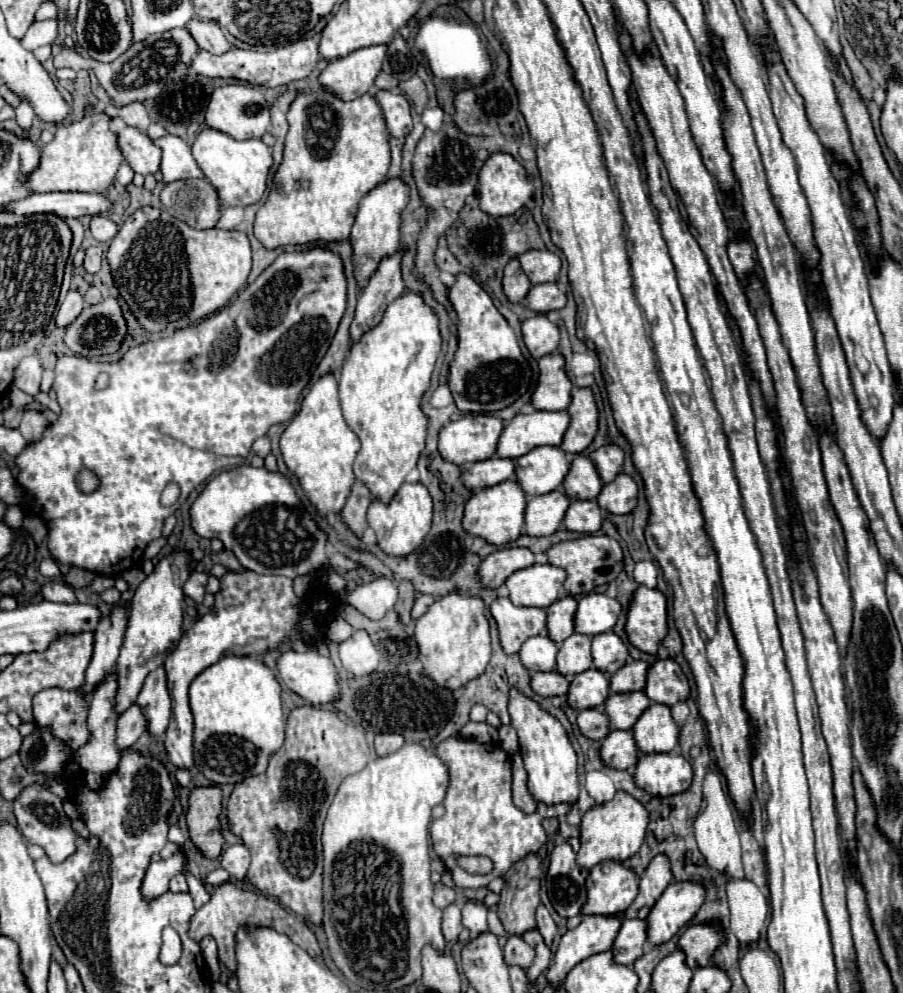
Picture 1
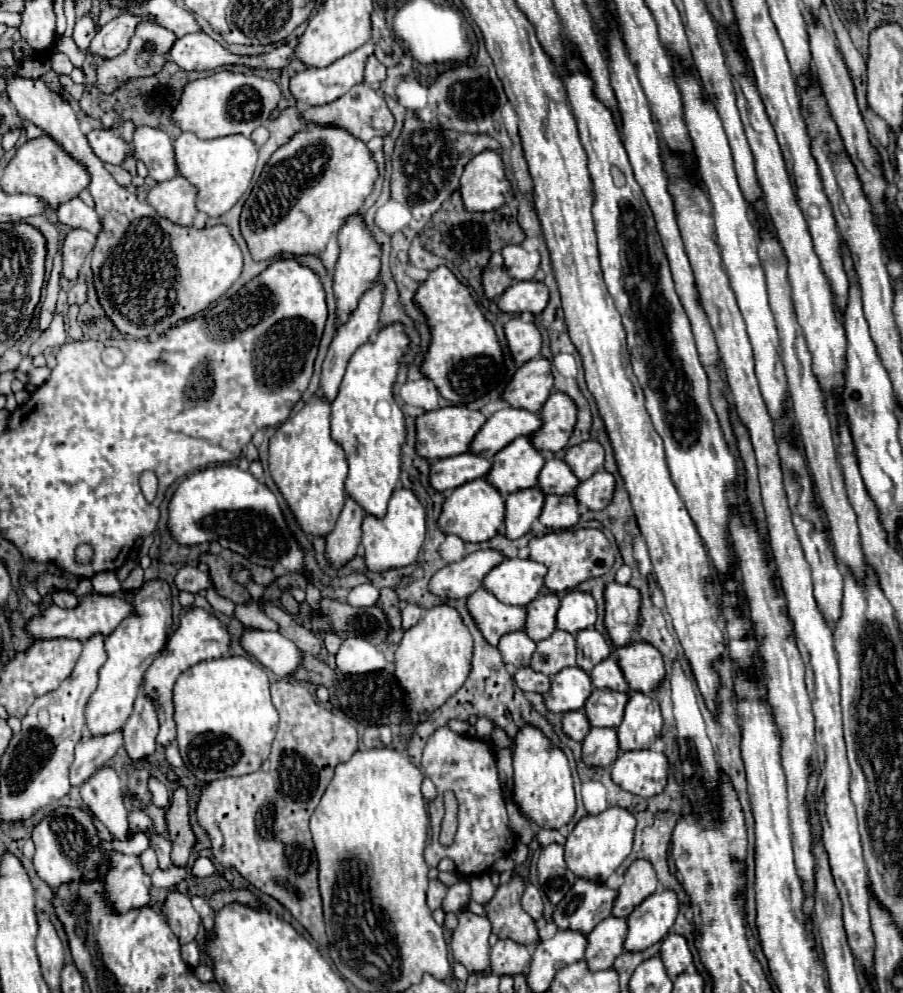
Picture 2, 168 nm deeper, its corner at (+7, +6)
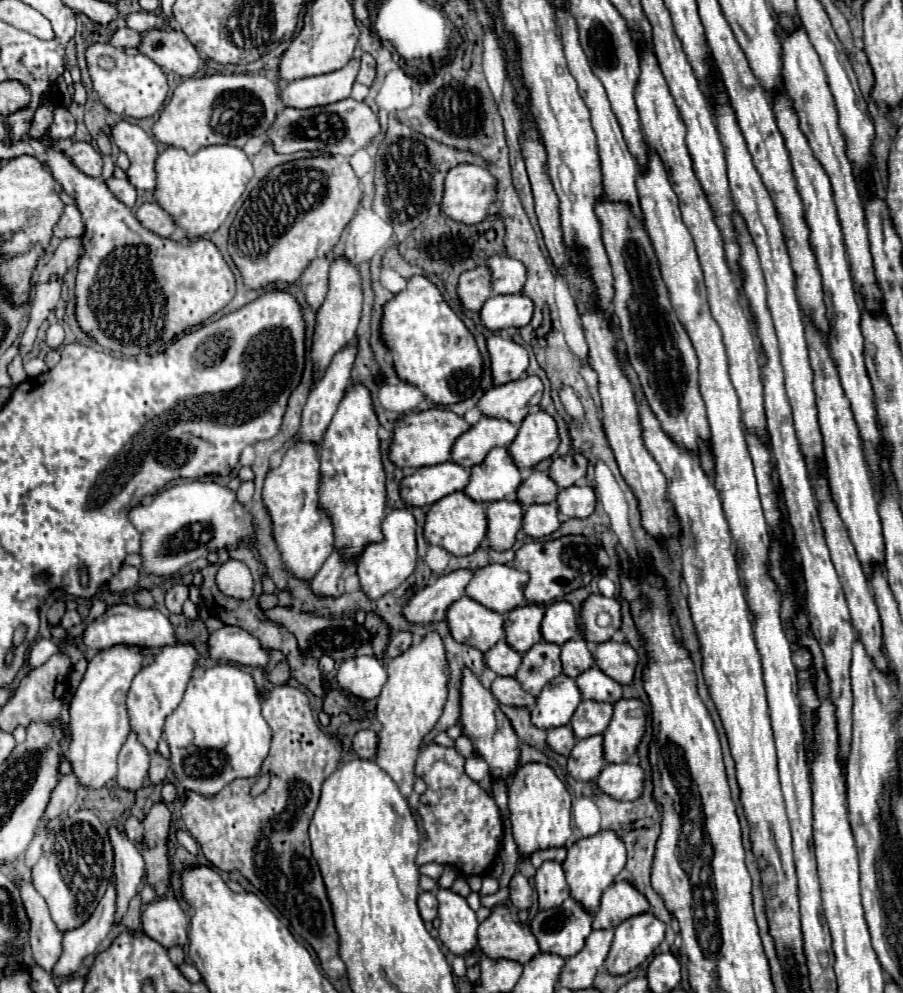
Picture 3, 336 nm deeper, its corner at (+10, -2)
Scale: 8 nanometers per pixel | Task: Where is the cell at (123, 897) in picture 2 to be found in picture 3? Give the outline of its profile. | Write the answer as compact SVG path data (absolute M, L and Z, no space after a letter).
M110 878L104 898L98 902L96 910L76 930L64 932L62 956L56 962L52 976L70 976L74 974L86 956L92 956L102 950L102 944L108 940L116 924L116 880Z

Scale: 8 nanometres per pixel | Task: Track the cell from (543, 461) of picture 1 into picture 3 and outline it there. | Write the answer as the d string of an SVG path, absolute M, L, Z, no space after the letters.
M496 448L484 458L480 466L470 470L470 484L464 492L482 504L502 500L508 494L516 494L522 484L520 468L514 464L508 448Z

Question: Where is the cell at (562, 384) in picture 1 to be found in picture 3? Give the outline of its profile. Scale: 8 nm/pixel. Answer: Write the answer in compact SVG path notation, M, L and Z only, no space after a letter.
M524 376L520 380L490 388L478 402L478 408L486 416L504 418L520 426L526 414L530 412L528 408L540 404L542 392L544 392L544 384L538 376Z

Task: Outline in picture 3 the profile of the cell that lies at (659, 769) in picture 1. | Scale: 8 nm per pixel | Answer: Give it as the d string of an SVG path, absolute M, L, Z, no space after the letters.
M630 762L606 764L598 776L598 786L616 800L636 800L640 794L644 794L644 768Z

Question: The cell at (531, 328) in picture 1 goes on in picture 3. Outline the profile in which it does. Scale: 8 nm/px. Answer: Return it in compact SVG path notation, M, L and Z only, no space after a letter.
M492 334L488 338L488 352L492 360L494 384L506 384L522 378L528 368L528 352L522 344L516 344L512 338L502 338Z

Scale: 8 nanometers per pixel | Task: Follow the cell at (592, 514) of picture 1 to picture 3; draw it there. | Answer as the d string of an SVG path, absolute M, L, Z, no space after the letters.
M556 502L550 504L532 504L524 510L522 530L532 538L550 536L560 528L560 512Z

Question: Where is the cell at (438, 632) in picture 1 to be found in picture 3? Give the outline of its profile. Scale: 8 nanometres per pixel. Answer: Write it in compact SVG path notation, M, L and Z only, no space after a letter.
M430 630L418 644L412 644L404 654L392 658L386 670L388 682L384 684L376 706L376 718L382 724L382 730L378 732L380 742L376 764L390 774L400 792L408 798L414 786L414 764L420 744L442 716L448 698L450 672L446 662L446 648L440 634Z

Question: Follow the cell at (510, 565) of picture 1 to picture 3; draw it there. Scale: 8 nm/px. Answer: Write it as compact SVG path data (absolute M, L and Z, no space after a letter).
M454 570L440 576L436 582L428 584L424 590L412 596L412 600L404 608L404 616L414 624L444 620L448 608L464 596L464 590L472 576L472 570Z

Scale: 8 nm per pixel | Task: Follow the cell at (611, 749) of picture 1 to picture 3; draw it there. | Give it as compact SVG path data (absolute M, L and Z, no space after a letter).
M590 736L576 742L574 750L568 756L568 772L572 778L582 782L598 778L600 770L606 764L602 742L604 742L602 736Z

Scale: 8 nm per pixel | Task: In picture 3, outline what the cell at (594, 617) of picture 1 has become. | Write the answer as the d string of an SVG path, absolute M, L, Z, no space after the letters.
M554 602L546 606L546 614L542 620L542 636L546 642L564 644L578 634L578 618L576 610L570 602Z

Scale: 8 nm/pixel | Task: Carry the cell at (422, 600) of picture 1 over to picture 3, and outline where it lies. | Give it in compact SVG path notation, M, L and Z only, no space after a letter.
M394 630L392 636L390 636L390 644L386 648L386 656L394 658L400 652L408 650L410 644L412 644L412 632L408 632L408 630Z

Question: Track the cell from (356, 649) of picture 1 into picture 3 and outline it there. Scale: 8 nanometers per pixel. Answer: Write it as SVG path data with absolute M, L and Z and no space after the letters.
M356 656L340 664L338 684L354 696L372 700L386 684L386 668L376 656Z

